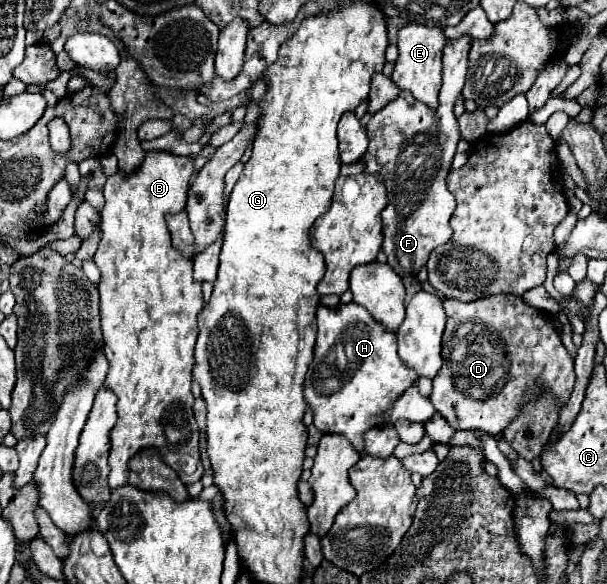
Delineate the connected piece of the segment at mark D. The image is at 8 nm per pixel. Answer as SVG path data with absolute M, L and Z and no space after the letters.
M487 295L469 303L445 299L443 307L447 315L447 327L443 333L443 367L433 379L433 393L429 399L453 429L479 429L489 435L501 435L503 429L511 425L511 419L519 415L523 391L527 391L531 383L543 383L543 387L557 397L557 403L563 403L563 407L567 405L575 385L575 359L563 347L559 331L551 327L551 319L547 319L545 313L541 315L541 309L531 307L515 295Z

